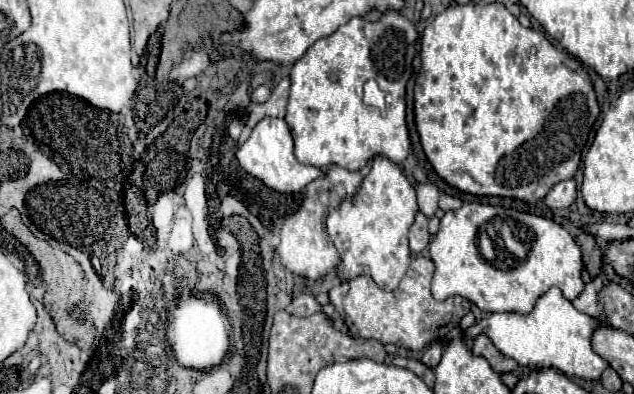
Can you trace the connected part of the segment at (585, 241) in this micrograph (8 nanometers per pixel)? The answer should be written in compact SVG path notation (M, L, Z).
M558 218L558 222L570 232L570 236L572 236L572 238L576 240L576 244L580 246L586 268L602 268L602 250L600 250L600 246L598 246L596 238L590 236L590 234L586 234L586 232L582 232L580 226L574 224L574 222L570 222L568 218Z

